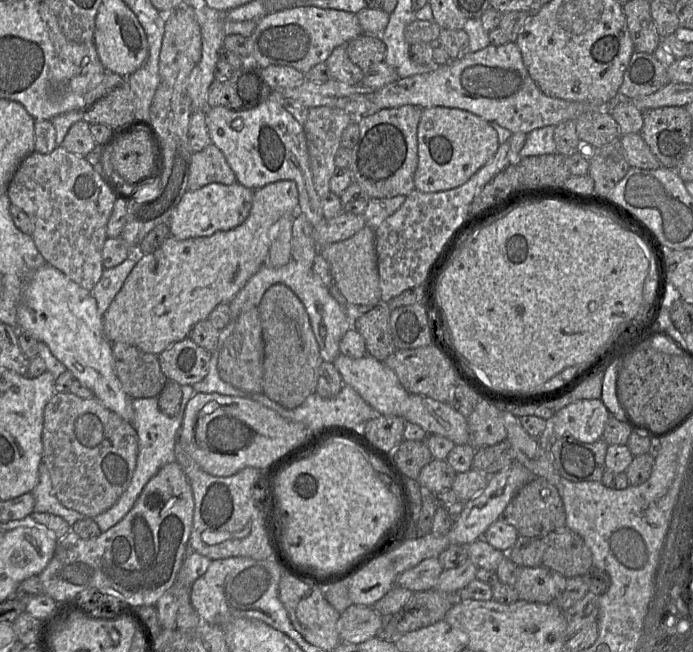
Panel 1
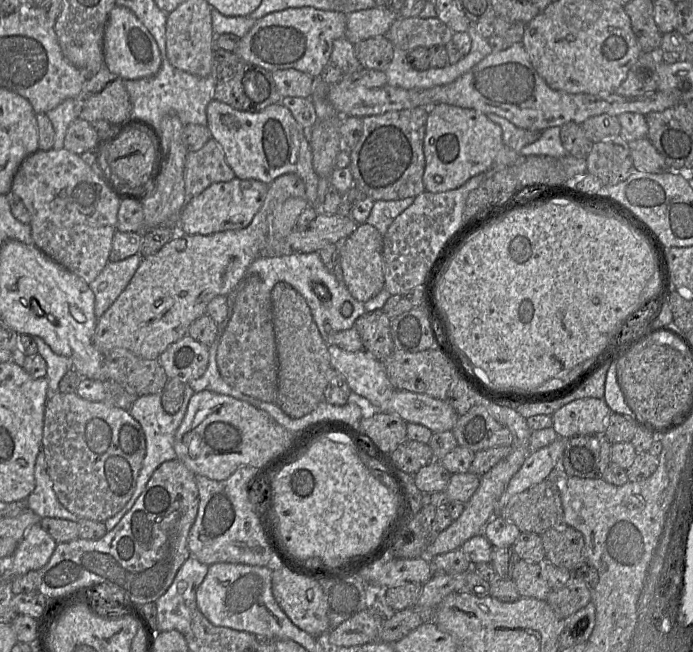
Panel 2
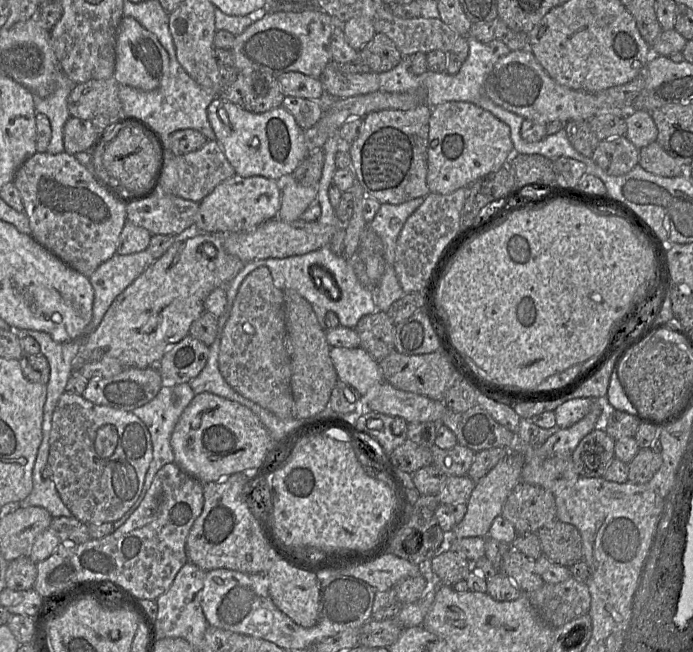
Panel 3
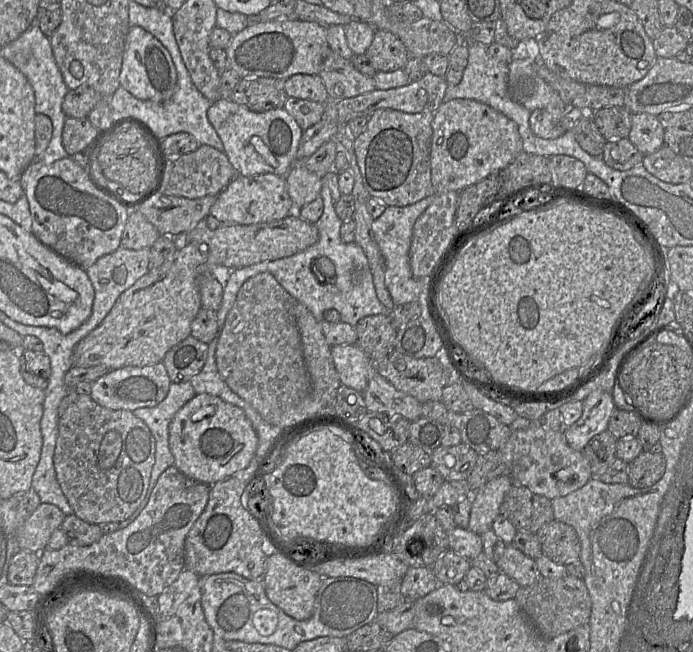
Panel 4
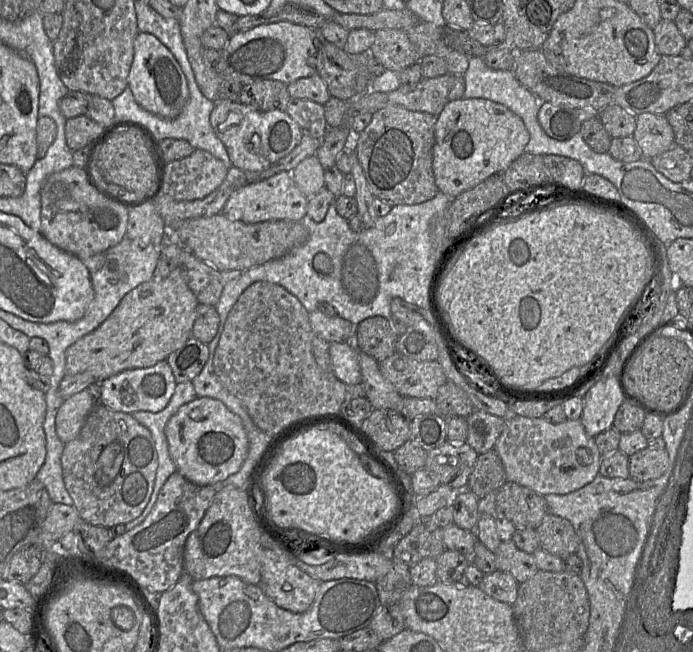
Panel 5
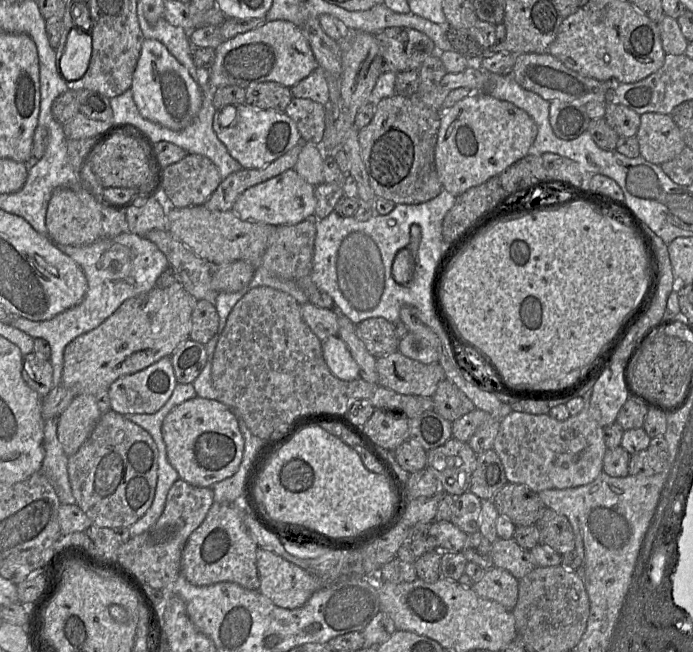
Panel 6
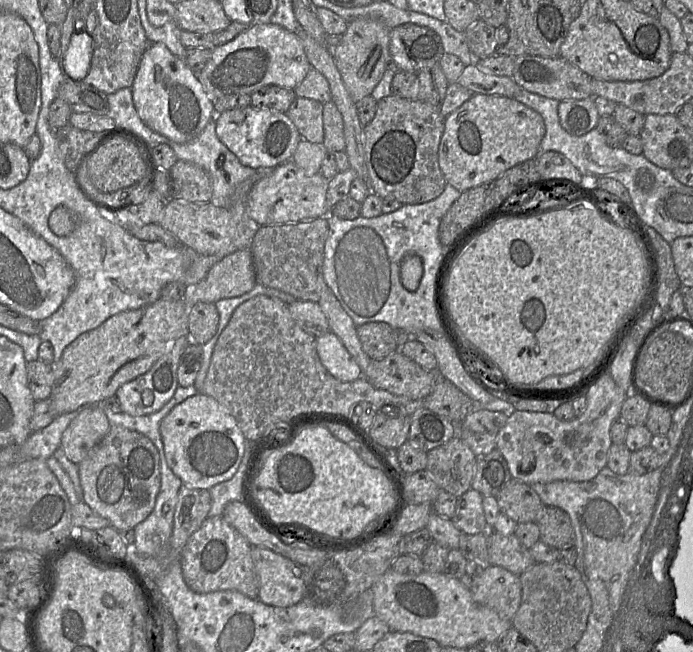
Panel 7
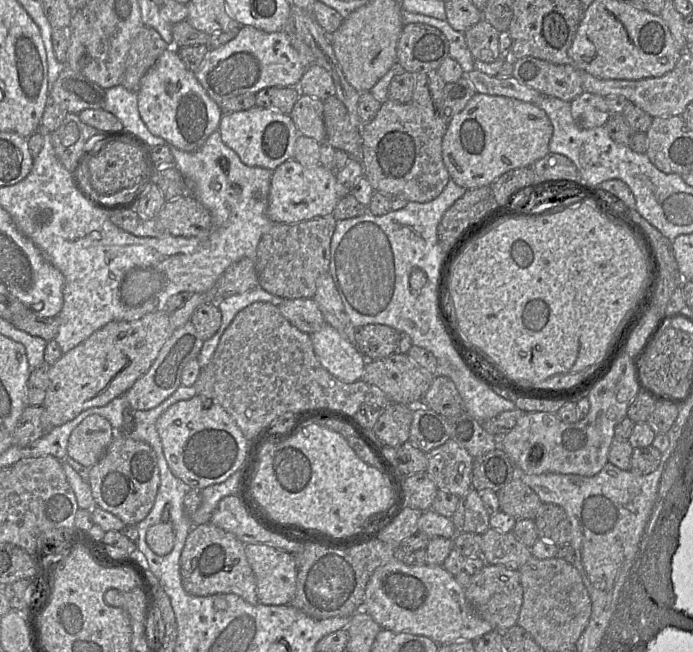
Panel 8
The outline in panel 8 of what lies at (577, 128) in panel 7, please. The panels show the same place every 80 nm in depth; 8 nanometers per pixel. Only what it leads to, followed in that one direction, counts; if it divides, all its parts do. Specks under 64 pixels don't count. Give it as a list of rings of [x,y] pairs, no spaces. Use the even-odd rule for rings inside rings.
[[[583,92],[570,104],[573,120],[581,129],[604,126],[611,115],[605,98],[589,92]]]

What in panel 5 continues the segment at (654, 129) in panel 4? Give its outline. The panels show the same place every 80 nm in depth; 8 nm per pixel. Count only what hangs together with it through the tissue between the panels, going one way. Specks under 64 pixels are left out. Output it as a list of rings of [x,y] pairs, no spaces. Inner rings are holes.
[[[642,113],[636,116],[632,137],[641,150],[642,158],[647,160],[675,145],[672,127],[662,114]]]

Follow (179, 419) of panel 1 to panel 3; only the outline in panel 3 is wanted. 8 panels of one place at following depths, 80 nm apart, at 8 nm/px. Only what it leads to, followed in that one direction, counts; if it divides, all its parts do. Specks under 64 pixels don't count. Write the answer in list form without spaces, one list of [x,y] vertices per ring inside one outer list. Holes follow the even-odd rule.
[[[164,383],[158,394],[151,401],[132,410],[132,413],[145,424],[149,431],[152,441],[153,458],[145,475],[144,485],[138,500],[120,519],[112,522],[115,530],[124,524],[131,514],[138,508],[146,492],[150,488],[158,470],[168,463],[174,463],[174,453],[170,444],[170,438],[179,417],[194,396],[195,394],[189,383]]]

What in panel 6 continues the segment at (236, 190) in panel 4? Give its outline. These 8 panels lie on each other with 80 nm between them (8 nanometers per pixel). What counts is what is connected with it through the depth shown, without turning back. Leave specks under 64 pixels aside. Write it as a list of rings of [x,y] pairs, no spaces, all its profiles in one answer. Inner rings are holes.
[[[294,168],[246,189],[235,201],[233,211],[240,219],[268,225],[290,225],[312,220],[316,208],[315,186],[306,182]]]

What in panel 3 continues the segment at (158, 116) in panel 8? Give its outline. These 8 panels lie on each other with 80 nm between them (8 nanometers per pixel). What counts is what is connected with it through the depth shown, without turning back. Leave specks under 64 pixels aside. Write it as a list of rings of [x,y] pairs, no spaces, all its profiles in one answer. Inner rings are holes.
[[[122,17],[116,34],[114,79],[143,91],[156,89],[169,69],[169,57],[156,36],[132,17]]]

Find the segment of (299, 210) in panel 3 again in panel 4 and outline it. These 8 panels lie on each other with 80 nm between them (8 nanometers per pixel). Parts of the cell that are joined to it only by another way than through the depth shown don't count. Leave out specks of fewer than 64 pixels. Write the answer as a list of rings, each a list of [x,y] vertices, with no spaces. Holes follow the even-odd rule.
[[[295,163],[289,170],[285,181],[295,211],[320,196],[322,178],[309,171],[300,163]]]

